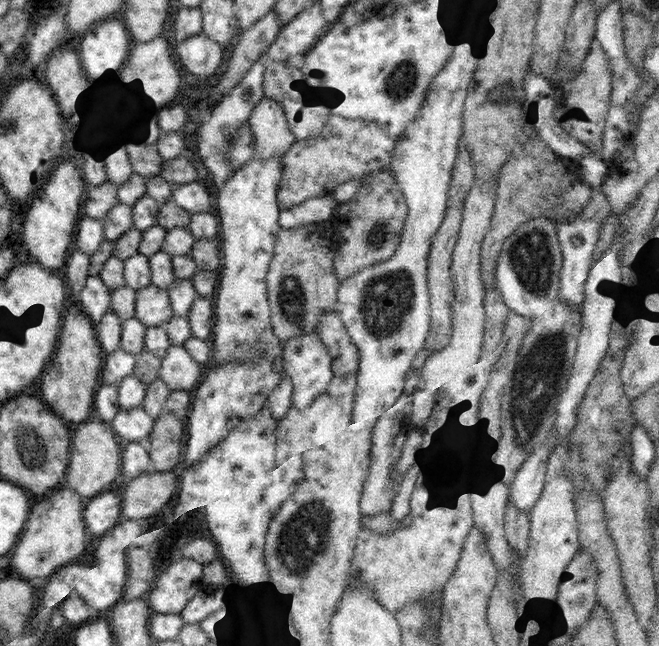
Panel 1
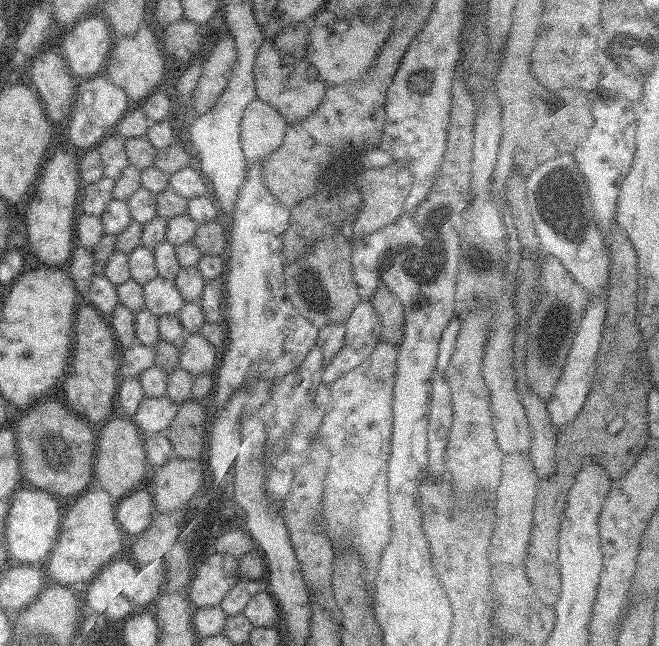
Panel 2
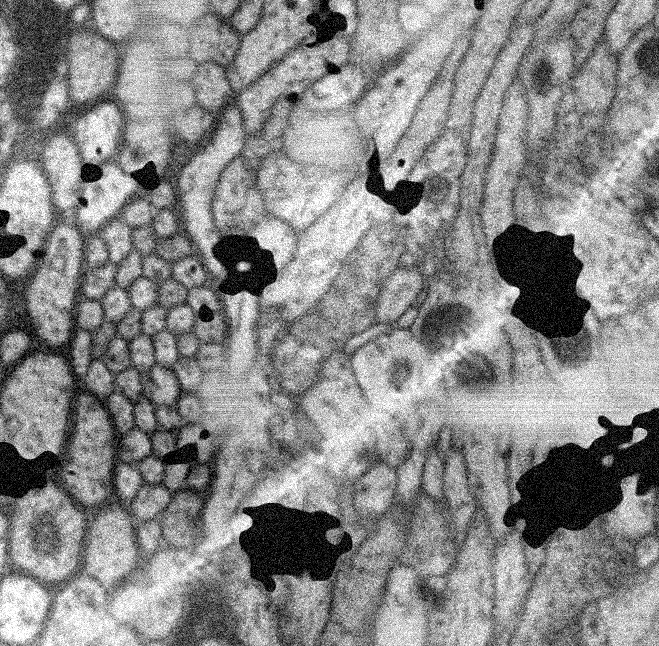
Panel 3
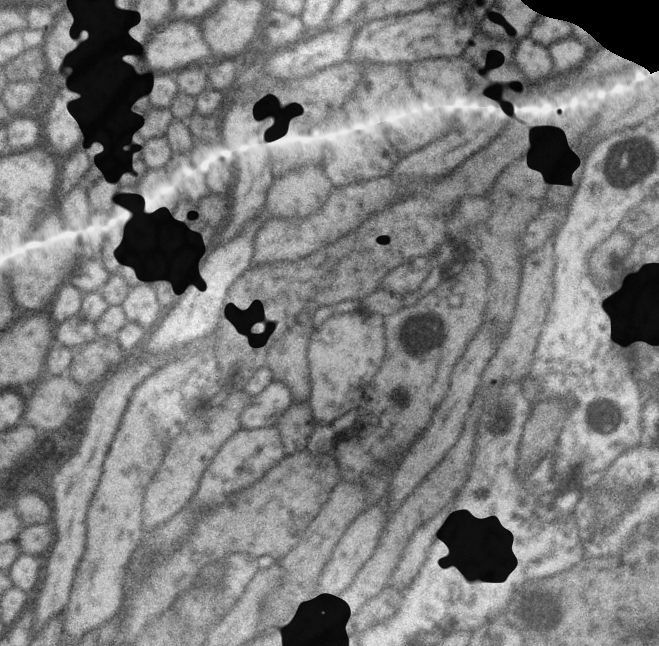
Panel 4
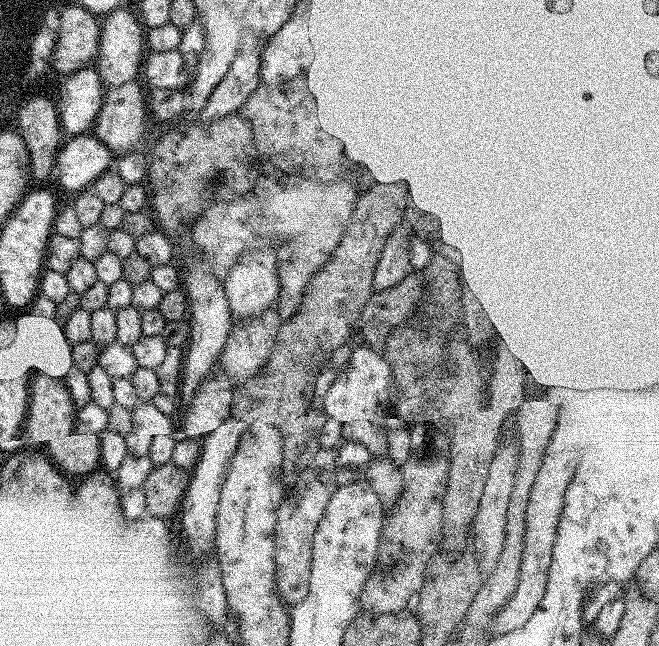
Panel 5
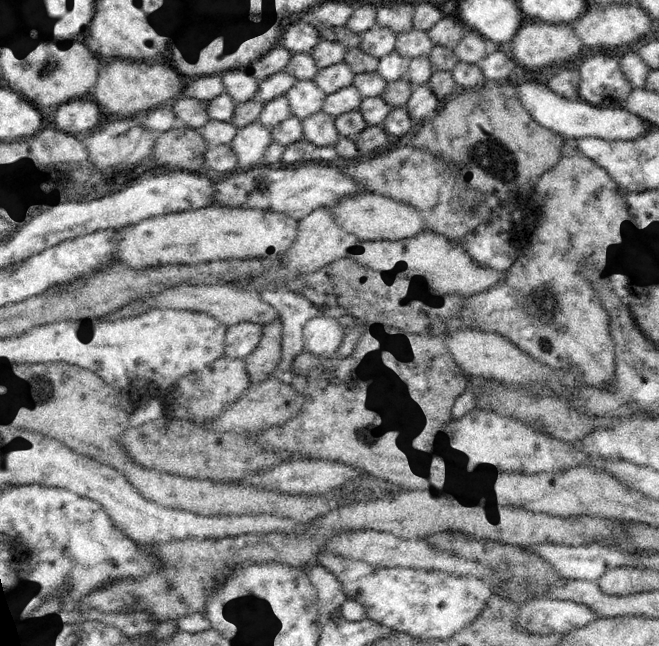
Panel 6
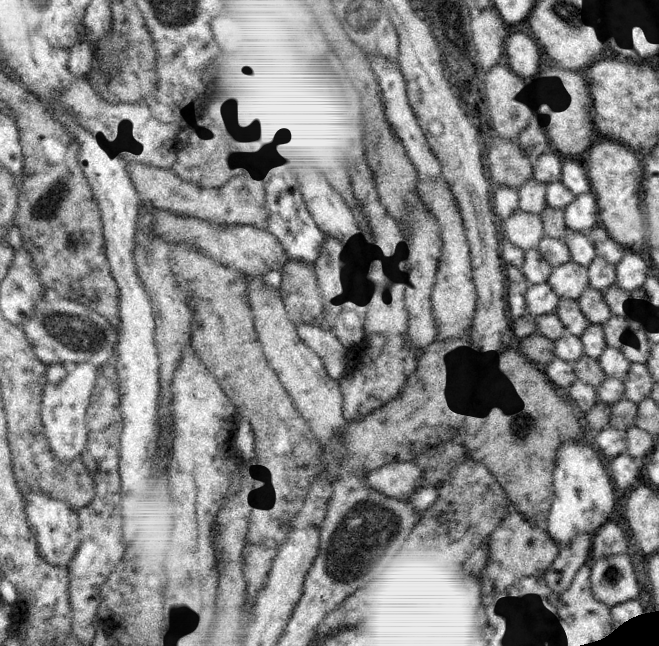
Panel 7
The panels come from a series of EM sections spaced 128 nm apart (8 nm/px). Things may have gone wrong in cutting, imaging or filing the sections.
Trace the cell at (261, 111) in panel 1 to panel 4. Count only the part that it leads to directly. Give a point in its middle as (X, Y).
(304, 191)

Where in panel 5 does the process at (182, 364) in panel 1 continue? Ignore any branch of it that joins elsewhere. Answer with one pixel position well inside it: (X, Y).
(149, 423)

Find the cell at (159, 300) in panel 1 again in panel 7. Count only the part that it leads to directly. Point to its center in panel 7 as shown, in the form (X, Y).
(569, 279)

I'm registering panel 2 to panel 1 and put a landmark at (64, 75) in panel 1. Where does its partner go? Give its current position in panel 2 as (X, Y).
(57, 81)

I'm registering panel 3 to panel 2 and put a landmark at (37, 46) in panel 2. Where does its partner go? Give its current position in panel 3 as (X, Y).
(56, 135)

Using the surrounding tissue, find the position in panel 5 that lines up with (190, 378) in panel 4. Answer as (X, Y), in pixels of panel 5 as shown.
(267, 469)

